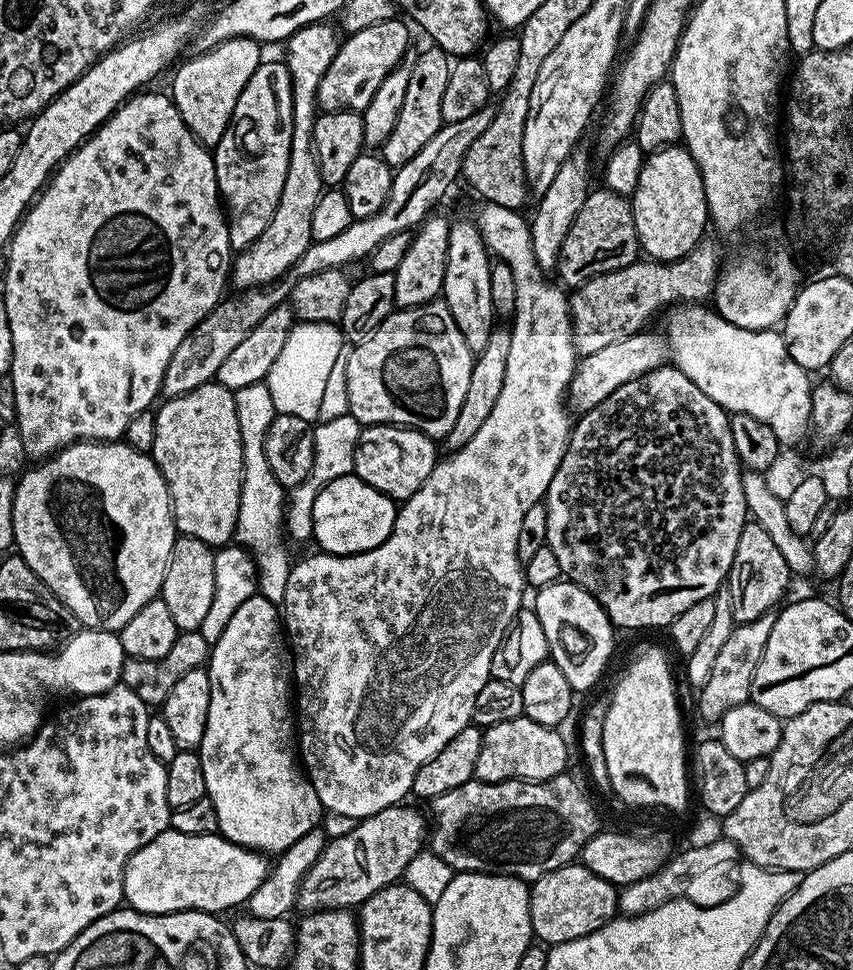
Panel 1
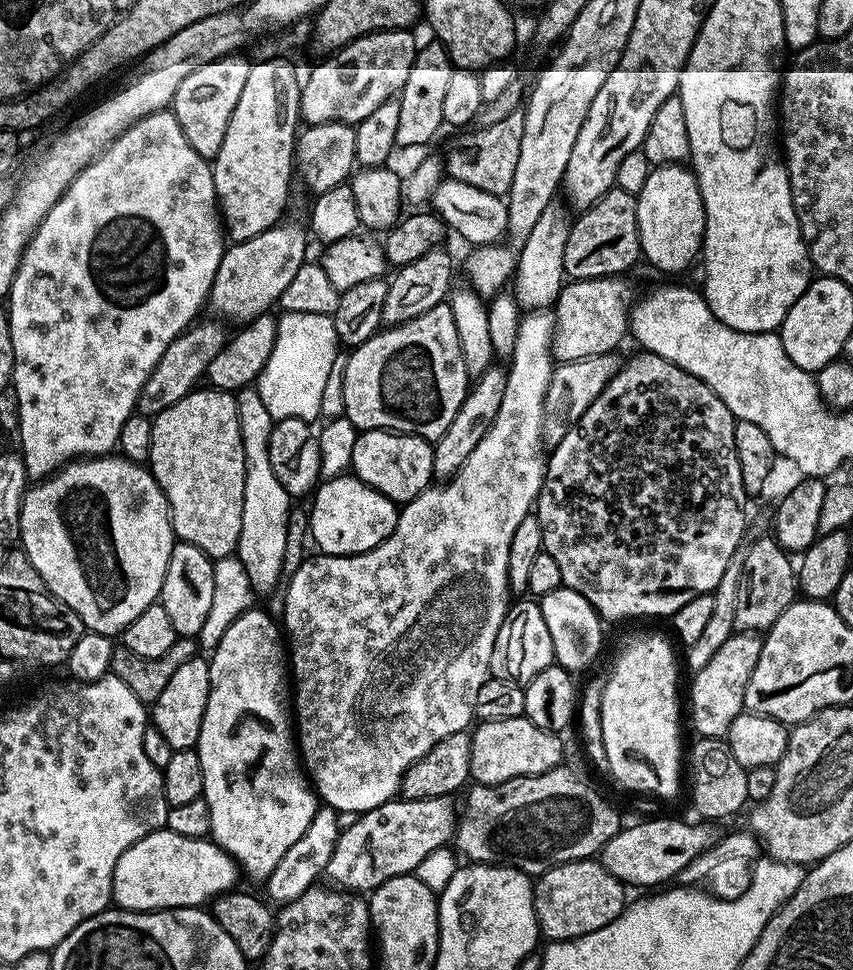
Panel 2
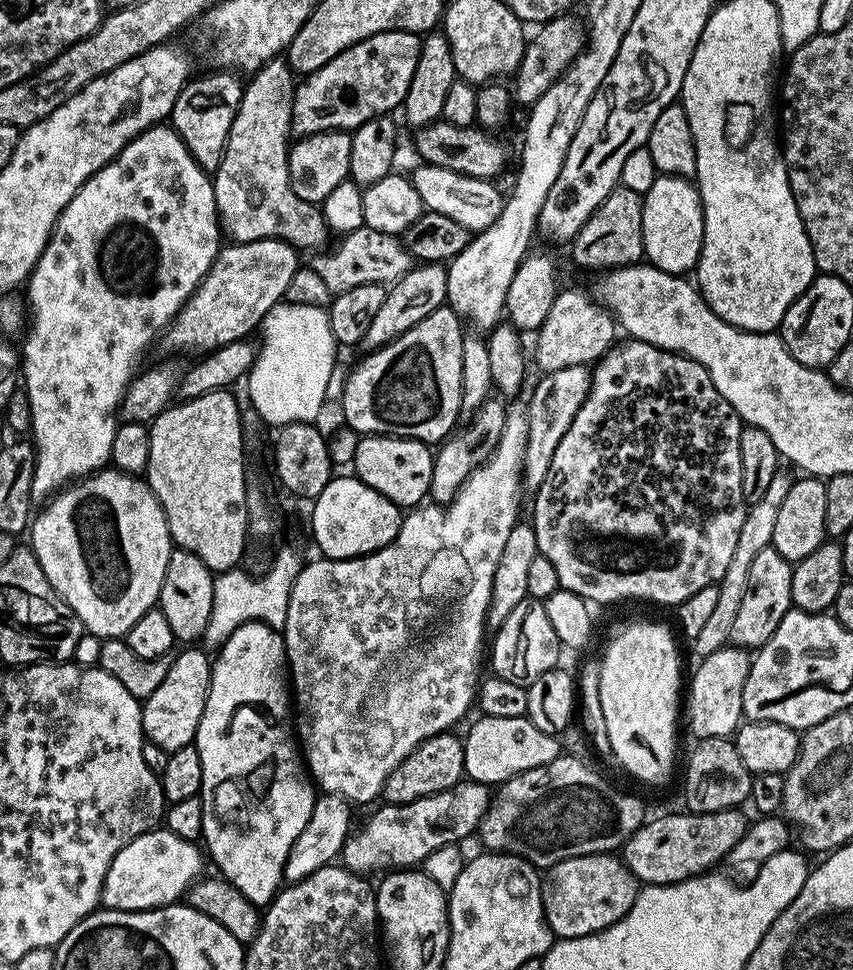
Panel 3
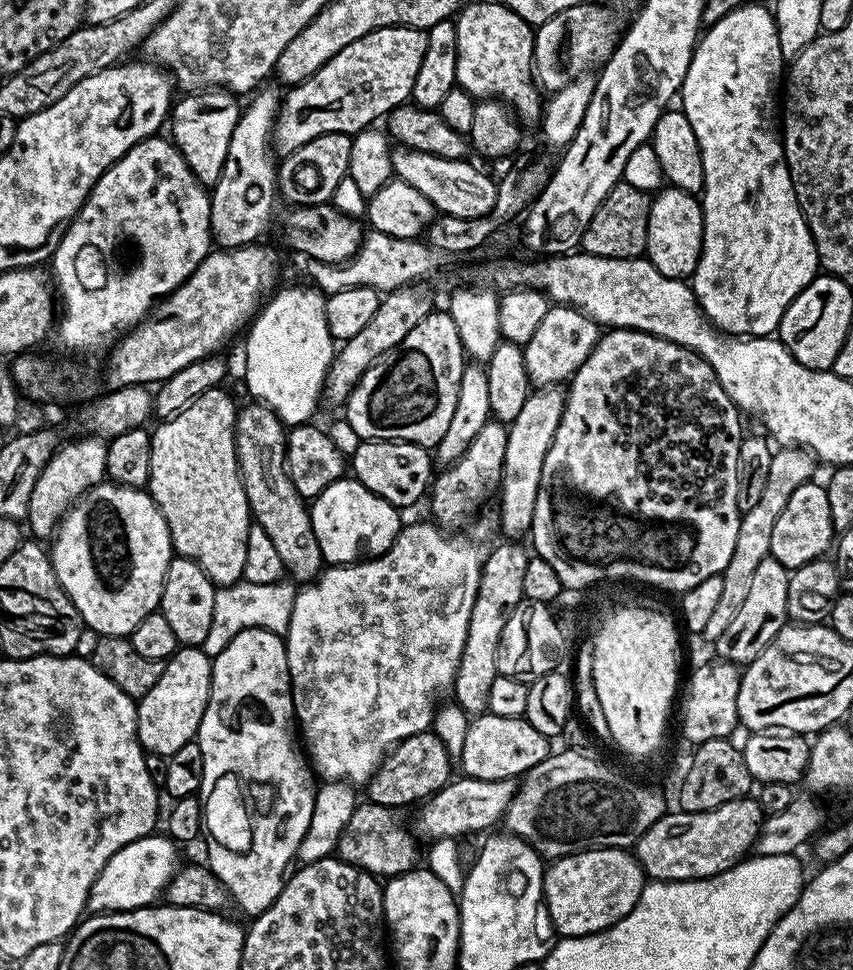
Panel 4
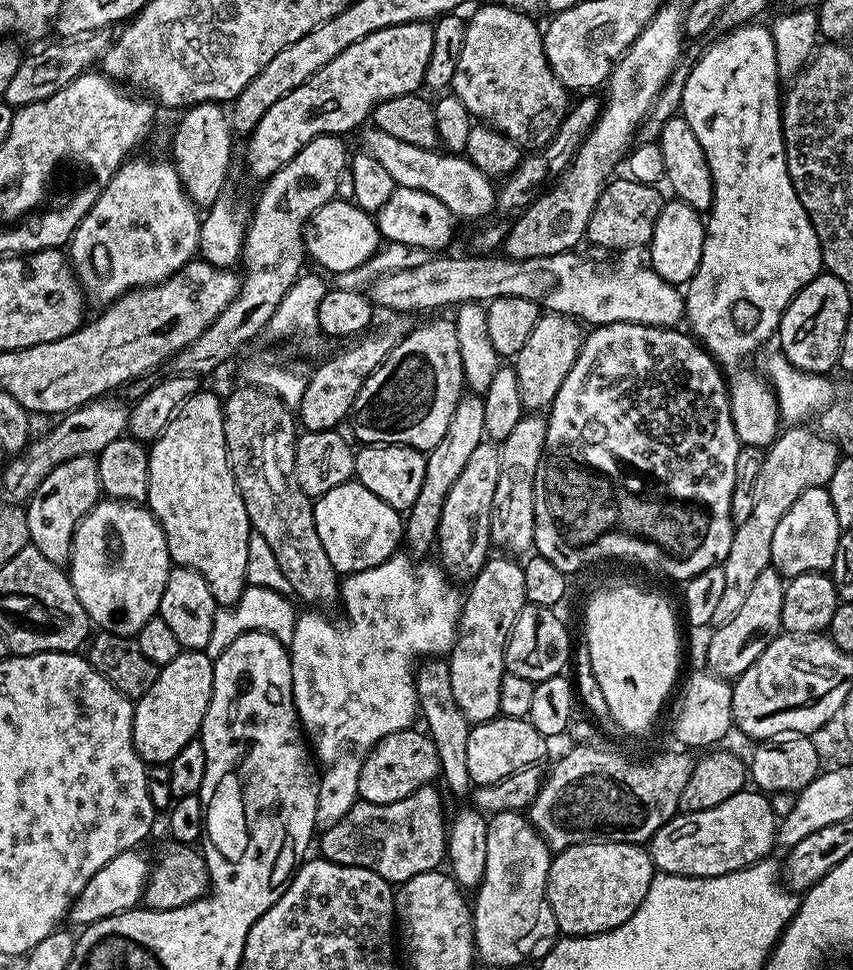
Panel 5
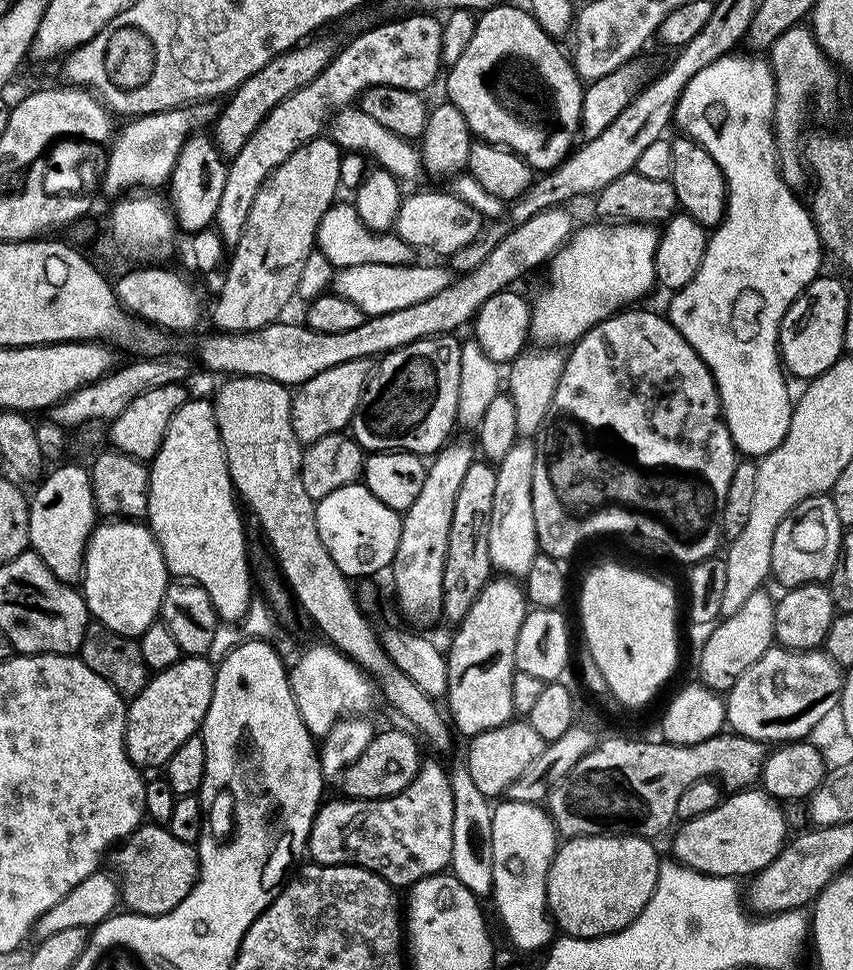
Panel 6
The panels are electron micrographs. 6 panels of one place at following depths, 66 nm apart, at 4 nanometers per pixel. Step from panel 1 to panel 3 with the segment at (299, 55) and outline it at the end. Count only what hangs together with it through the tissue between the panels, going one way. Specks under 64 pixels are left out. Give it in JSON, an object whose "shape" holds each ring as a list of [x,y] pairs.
{"shape":[[[255,240],[221,247],[204,281],[182,306],[162,336],[162,344],[176,352],[207,354],[235,340],[251,337],[266,314],[285,299],[287,286],[302,267],[301,253],[284,240]]]}

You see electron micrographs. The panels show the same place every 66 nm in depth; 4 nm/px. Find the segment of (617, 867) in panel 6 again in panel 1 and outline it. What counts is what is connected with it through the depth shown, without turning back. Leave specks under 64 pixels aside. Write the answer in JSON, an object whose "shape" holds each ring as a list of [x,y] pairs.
{"shape":[[[583,862],[563,864],[558,870],[550,870],[542,878],[531,881],[528,897],[532,935],[545,946],[594,934],[594,930],[607,924],[618,912],[617,885],[598,878]]]}

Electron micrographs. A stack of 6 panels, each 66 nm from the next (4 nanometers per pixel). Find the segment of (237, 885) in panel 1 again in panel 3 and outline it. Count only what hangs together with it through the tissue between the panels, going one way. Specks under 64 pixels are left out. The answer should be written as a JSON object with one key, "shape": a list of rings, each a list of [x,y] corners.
{"shape":[[[167,827],[153,828],[151,832],[135,836],[128,845],[110,862],[110,870],[106,870],[106,882],[102,886],[100,904],[105,909],[118,912],[146,912],[150,908],[163,908],[177,903],[187,893],[188,889],[201,879],[206,864],[206,856],[191,840],[178,838],[178,834],[169,832]]]}

